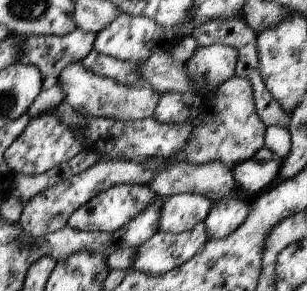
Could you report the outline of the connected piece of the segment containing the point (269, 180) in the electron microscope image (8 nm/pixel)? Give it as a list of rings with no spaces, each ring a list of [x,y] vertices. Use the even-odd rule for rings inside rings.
[[[251,157],[248,160],[236,163],[232,169],[239,191],[249,191],[258,195],[270,188],[279,176],[281,162],[273,157],[270,160],[256,160]]]

